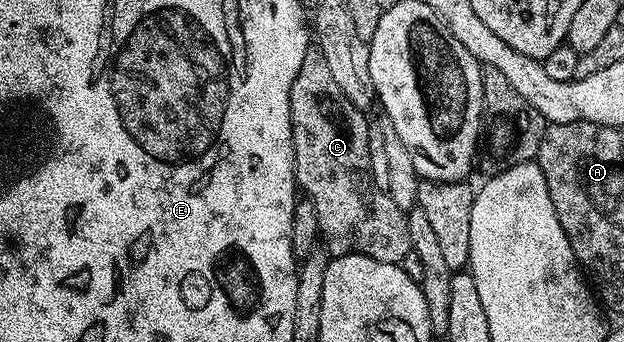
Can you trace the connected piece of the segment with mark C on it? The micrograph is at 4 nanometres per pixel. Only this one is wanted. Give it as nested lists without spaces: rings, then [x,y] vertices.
[[[309,49],[307,56],[303,56],[303,68],[299,68],[299,76],[295,76],[295,84],[291,86],[291,128],[293,129],[293,147],[295,148],[295,176],[300,193],[313,205],[317,213],[320,245],[326,255],[335,258],[344,254],[362,254],[371,256],[375,260],[400,264],[403,256],[407,256],[407,252],[410,250],[407,236],[407,214],[406,211],[395,208],[395,200],[391,200],[391,196],[373,182],[373,176],[369,172],[369,123],[370,119],[367,117],[366,111],[355,108],[355,104],[351,104],[351,100],[347,100],[347,96],[343,96],[343,88],[339,88],[339,84],[335,84],[331,68],[327,65],[327,56],[323,56],[323,52],[319,49]]]

